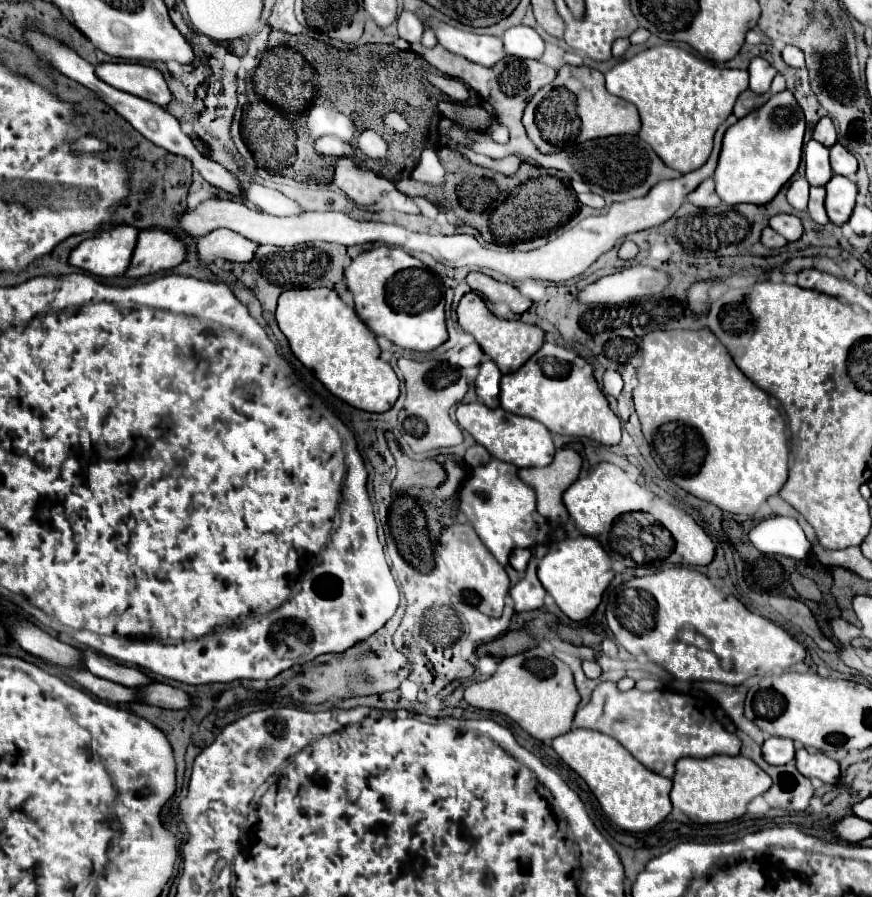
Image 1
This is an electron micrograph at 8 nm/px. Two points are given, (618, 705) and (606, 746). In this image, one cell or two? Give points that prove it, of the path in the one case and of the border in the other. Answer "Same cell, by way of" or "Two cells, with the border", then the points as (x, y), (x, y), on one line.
Two cells, with the border (573, 726), (593, 729), (594, 731), (614, 737), (616, 741), (622, 744), (624, 749), (627, 749), (650, 771), (671, 779)

